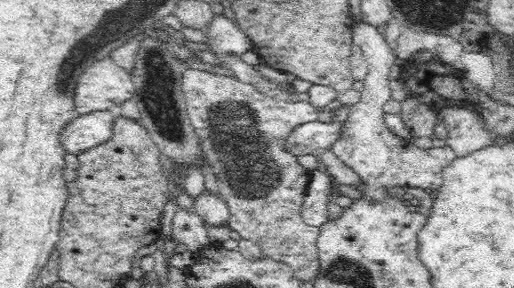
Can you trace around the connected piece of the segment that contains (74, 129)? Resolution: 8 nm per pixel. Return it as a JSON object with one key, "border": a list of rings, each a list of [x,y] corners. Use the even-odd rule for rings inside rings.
{"border":[[[100,109],[76,115],[65,127],[62,146],[70,154],[80,154],[112,138],[112,123],[119,116],[117,109]]]}

